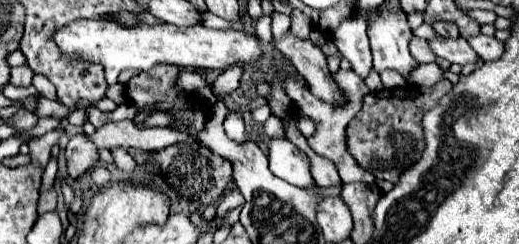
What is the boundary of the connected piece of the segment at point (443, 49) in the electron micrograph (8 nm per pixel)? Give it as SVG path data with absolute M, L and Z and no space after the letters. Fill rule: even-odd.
M438 36L438 38L430 40L430 46L432 46L436 56L446 58L452 64L464 66L464 64L472 62L472 64L480 66L480 56L476 56L474 48L470 48L470 44L462 36L460 38L442 38L442 36Z

